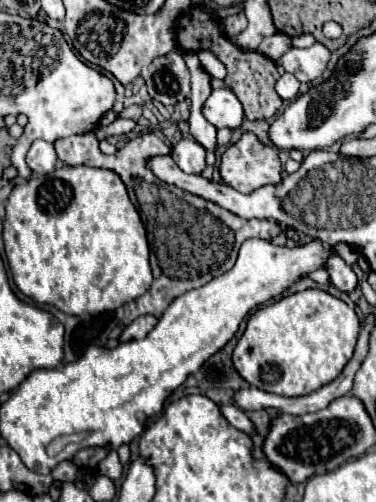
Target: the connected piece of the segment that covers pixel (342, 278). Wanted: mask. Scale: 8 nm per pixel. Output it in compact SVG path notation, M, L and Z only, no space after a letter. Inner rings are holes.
M334 254L334 258L330 258L330 262L326 262L326 270L328 270L328 274L330 274L332 284L334 284L340 292L350 294L350 292L356 290L356 286L358 286L356 274L354 274L354 270L352 270L350 266L344 264L344 260L342 260L338 254Z

